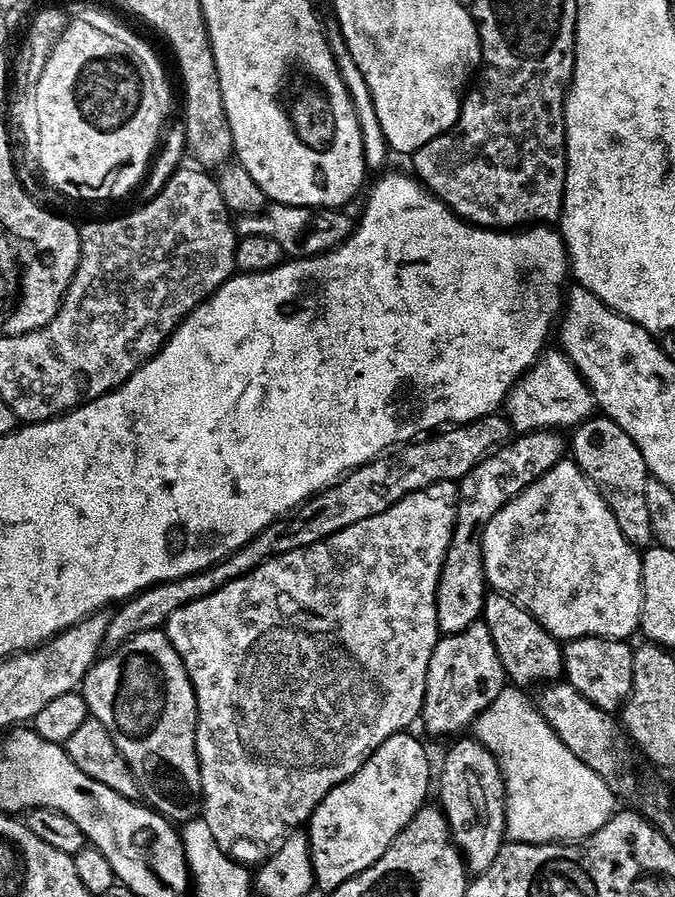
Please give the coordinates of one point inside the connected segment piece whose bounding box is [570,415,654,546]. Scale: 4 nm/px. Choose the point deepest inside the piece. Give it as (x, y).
(607, 455)

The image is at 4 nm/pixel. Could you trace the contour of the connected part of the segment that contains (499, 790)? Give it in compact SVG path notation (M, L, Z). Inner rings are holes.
M457 739L448 757L444 760L444 769L439 769L440 800L442 811L448 818L452 838L460 849L464 863L472 874L490 870L498 854L504 849L508 830L508 801L506 799L506 781L502 765L490 754L488 744L479 744L476 740Z

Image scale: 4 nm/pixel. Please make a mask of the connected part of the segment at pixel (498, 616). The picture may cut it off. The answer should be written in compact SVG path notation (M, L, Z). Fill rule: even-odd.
M492 594L484 601L483 623L494 638L504 675L509 681L536 684L539 680L556 680L564 676L564 648L530 613L508 596Z

